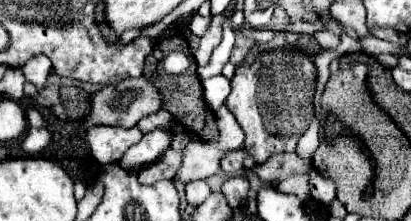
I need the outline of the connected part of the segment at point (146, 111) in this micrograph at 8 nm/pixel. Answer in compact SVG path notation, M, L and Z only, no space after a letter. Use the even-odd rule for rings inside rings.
M144 76L140 78L126 78L116 84L104 86L100 92L92 94L92 112L86 120L88 126L94 124L108 124L108 126L122 126L122 128L132 128L136 126L144 116L156 114L162 110L162 96L158 88Z

